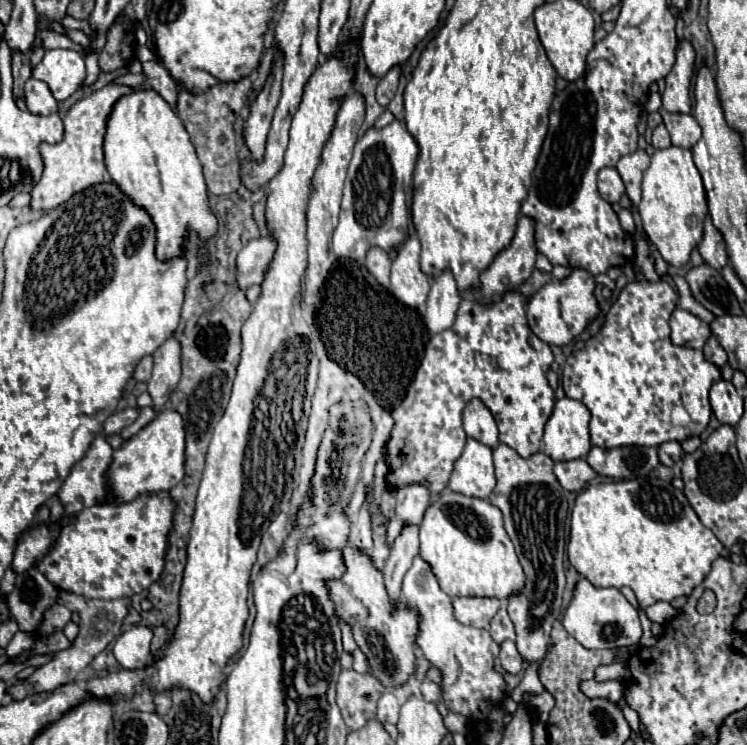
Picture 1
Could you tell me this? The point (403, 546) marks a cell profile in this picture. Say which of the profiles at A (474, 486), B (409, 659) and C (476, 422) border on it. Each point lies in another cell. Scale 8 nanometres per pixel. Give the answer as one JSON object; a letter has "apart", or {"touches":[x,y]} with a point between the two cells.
{"A":"apart","B":{"touches":[386,588]},"C":"apart"}

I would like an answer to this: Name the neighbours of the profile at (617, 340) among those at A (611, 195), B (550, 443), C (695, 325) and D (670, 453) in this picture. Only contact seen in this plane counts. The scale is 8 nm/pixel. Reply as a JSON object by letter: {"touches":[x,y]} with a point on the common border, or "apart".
{"A":"apart","B":{"touches":[588,410]},"C":{"touches":[673,341]},"D":{"touches":[668,441]}}

